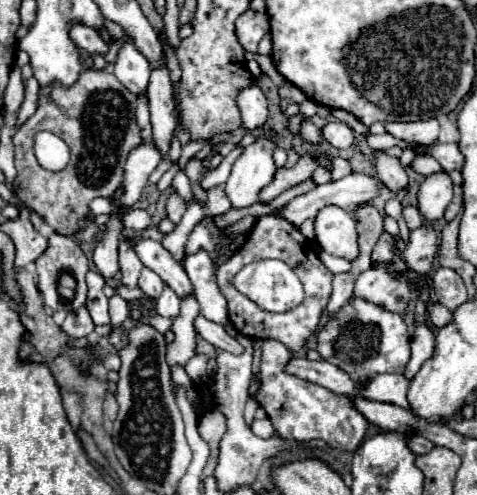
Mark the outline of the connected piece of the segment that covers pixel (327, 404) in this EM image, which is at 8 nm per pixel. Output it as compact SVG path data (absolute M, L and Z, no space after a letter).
M274 340L262 342L262 362L260 362L262 388L258 394L258 404L266 410L276 433L282 438L294 438L294 440L320 438L328 442L330 448L354 452L364 440L370 422L356 410L350 398L334 394L324 386L286 374L284 366L290 362L290 358L292 354L286 350L286 346L282 346L282 342Z

